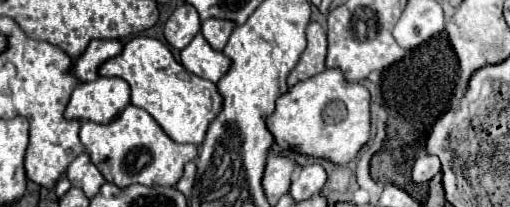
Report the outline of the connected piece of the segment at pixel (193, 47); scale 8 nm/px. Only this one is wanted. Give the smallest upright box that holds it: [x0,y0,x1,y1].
[181,34,231,82]

